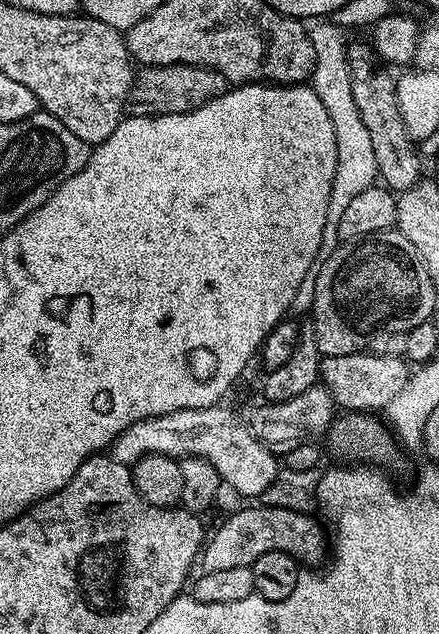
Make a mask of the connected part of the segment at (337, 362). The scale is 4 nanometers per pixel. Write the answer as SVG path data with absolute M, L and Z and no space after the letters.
M358 352L347 356L322 357L319 378L332 392L334 399L340 405L342 402L350 411L381 412L393 403L396 394L403 392L403 384L407 384L410 373L410 367L404 357L392 358Z

